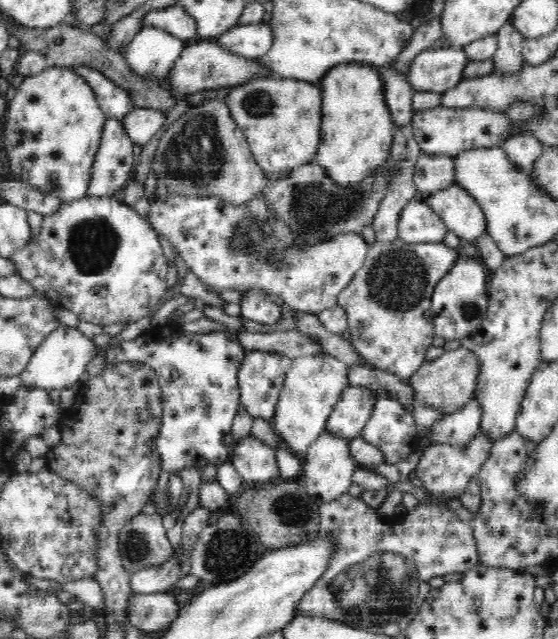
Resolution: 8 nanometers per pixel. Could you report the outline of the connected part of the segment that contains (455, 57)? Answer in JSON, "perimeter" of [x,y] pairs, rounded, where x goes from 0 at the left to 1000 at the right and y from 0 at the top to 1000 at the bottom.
{"perimeter":[[[799,67],[783,78],[771,75],[747,85],[728,122],[742,144],[792,147],[826,127],[839,95],[830,74]]]}

